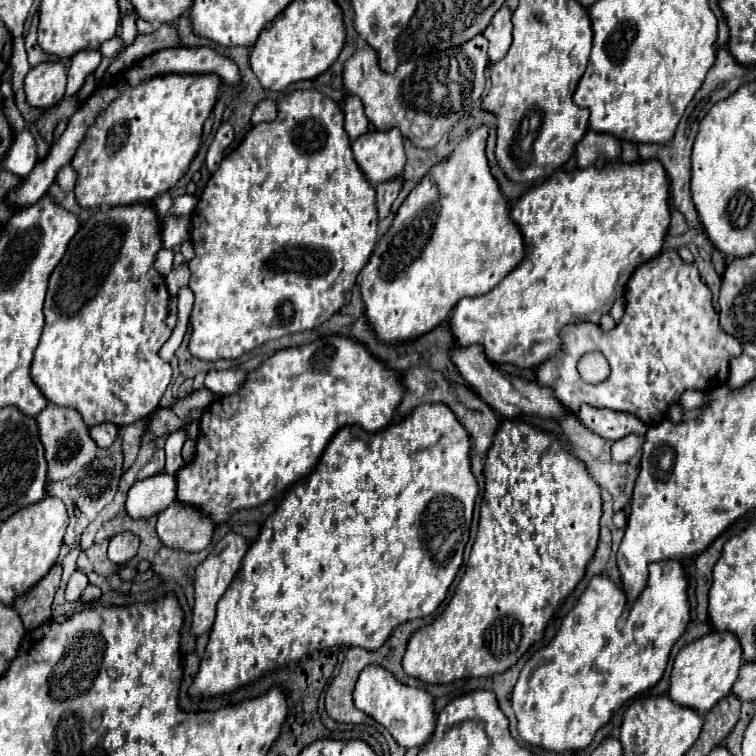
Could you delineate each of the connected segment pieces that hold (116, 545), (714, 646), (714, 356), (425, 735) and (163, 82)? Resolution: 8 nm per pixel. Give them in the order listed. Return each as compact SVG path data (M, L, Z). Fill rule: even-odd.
M120 532L110 538L110 548L108 548L108 558L116 564L126 564L130 558L136 556L140 546L140 538L132 532Z
M710 632L690 642L678 652L672 666L668 696L672 698L672 702L680 706L694 708L698 714L706 714L726 694L730 694L730 688L738 676L740 666L742 666L742 652L736 636L732 636L732 632Z
M676 250L662 252L656 258L644 262L640 268L636 268L636 272L632 274L632 278L626 286L624 316L610 332L598 330L598 324L578 322L578 324L570 324L568 328L564 328L562 340L564 340L564 350L558 356L542 362L536 368L538 382L544 386L550 386L556 392L556 396L574 412L582 404L590 404L594 408L610 408L610 410L618 410L618 412L628 412L628 414L644 420L644 424L648 424L648 426L660 424L666 418L668 408L672 404L676 404L686 390L690 390L690 388L714 390L714 388L722 386L728 378L730 360L734 356L738 356L742 350L740 342L736 338L722 332L722 328L718 324L718 312L712 306L712 294L710 294L708 286L702 282L696 264L684 262ZM592 350L604 352L604 356L608 358L610 368L612 368L610 378L600 384L582 382L582 378L576 370L580 356L586 352L592 352Z
M368 666L364 668L364 672L360 672L360 678L354 688L354 704L358 710L366 712L376 722L380 722L384 728L388 728L394 740L404 748L426 744L436 726L434 698L422 688L402 684L386 668L380 668L380 666Z
M168 74L142 82L136 88L124 88L122 96L114 100L96 122L88 128L84 142L80 144L72 168L78 172L74 186L76 202L82 208L94 206L126 206L152 202L158 194L174 186L188 170L192 158L200 148L202 126L210 116L220 88L220 78L204 74Z

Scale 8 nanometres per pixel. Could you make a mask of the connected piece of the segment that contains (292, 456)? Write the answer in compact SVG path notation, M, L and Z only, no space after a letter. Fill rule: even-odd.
M326 336L304 346L284 348L264 360L260 368L250 370L238 392L220 396L202 412L196 454L188 464L182 464L176 474L176 498L178 502L204 512L214 526L220 526L234 512L268 502L298 478L312 472L340 428L360 426L364 432L382 430L392 420L402 396L404 386L400 384L400 378L384 368L380 360L370 356L366 346L352 338Z

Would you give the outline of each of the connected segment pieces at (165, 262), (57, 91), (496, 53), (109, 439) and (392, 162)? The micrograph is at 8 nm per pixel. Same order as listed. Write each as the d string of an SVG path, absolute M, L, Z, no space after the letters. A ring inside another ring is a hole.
M160 248L160 252L158 252L158 256L156 256L156 270L162 274L162 276L166 276L168 274L168 270L172 268L172 260L174 260L174 254L172 254L172 250L168 250L168 248Z
M44 62L34 66L24 80L26 98L32 106L52 108L64 98L66 66L62 62Z
M502 6L494 14L494 18L488 24L488 28L482 32L486 36L486 40L490 42L488 58L490 58L492 64L498 62L498 60L502 60L506 56L510 44L512 44L512 22L510 22L510 18L512 18L510 8Z
M104 422L100 426L94 426L90 430L90 436L98 444L98 448L108 448L118 438L118 426L112 422Z
M396 128L388 132L376 130L360 136L352 142L352 152L364 178L372 186L400 178L404 172L404 138Z

